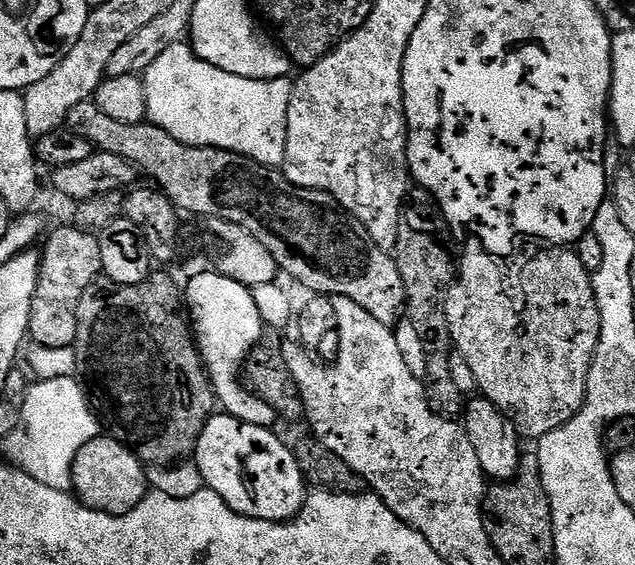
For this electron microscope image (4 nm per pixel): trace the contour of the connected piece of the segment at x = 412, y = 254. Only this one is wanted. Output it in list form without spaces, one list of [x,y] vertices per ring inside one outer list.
[[[415,190],[408,195],[403,212],[399,216],[399,233],[393,249],[395,265],[401,274],[405,290],[406,319],[410,320],[413,330],[421,334],[427,359],[427,401],[443,420],[458,421],[463,415],[465,397],[453,383],[453,373],[449,371],[449,358],[453,351],[449,322],[447,321],[447,291],[457,279],[457,252],[451,249],[451,232],[438,204],[431,195]]]

